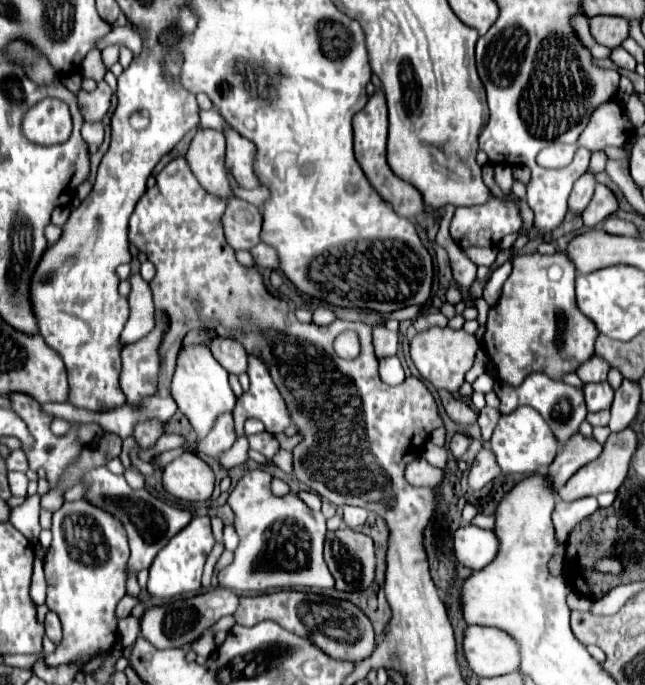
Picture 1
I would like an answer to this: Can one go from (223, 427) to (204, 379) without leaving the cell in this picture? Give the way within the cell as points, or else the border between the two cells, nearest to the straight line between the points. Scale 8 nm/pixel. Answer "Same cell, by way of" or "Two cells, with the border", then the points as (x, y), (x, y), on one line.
Two cells, with the border (197, 441), (204, 439), (205, 435), (208, 435), (213, 423), (220, 414), (224, 412), (232, 413)

